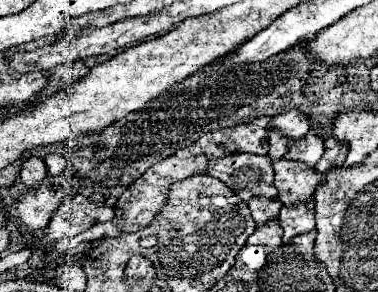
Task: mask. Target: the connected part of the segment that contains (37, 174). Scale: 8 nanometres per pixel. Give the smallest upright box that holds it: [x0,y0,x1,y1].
[21,159,47,191]

